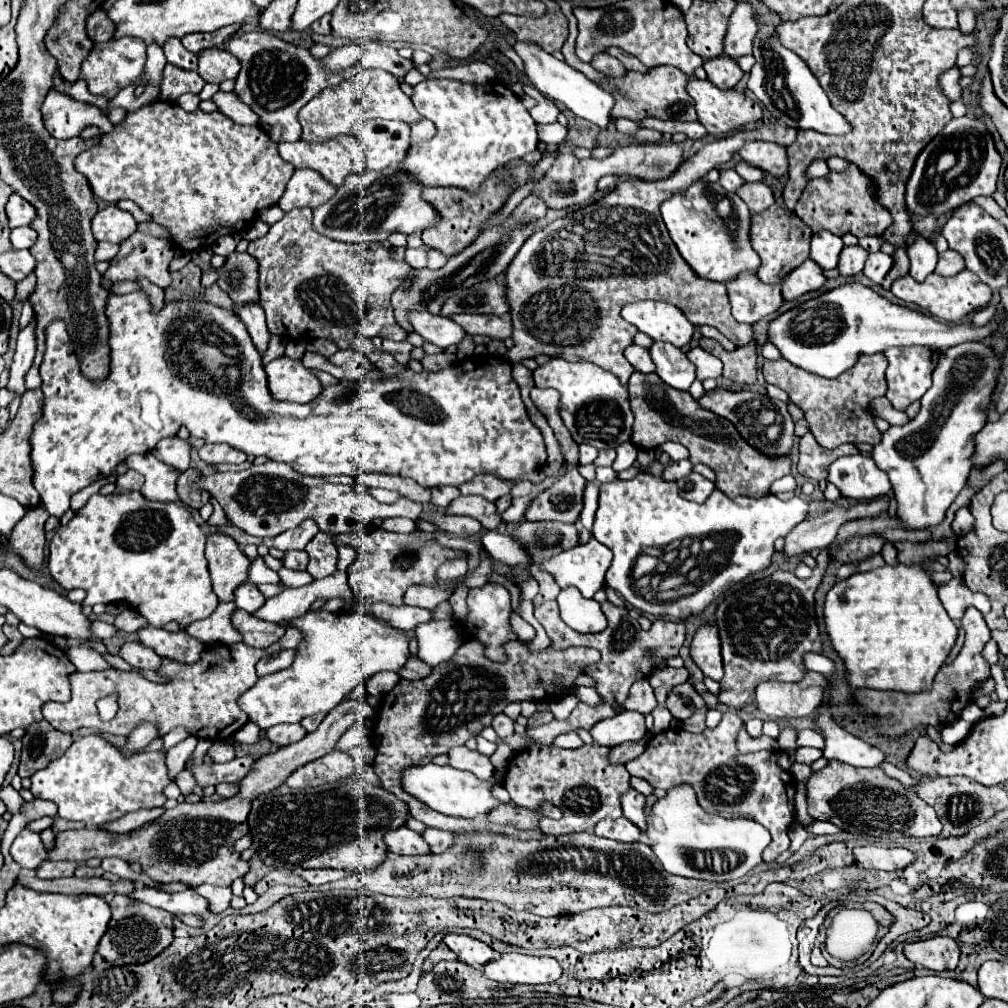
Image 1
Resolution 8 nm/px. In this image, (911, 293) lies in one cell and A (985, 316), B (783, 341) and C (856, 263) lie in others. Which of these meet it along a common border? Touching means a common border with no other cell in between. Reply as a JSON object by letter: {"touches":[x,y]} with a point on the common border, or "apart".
{"A":{"touches":[977,309]},"B":{"touches":[944,321]},"C":"apart"}

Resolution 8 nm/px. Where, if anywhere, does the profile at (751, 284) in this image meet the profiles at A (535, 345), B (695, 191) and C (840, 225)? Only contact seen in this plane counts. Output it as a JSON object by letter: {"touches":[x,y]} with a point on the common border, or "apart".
{"A":{"touches":[730,308]},"B":{"touches":[738,274]},"C":"apart"}

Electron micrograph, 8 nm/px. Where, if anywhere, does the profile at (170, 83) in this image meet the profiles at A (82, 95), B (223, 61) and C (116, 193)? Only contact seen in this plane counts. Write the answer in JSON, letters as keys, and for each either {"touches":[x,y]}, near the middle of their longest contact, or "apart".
{"A":"apart","B":{"touches":[201,76]},"C":{"touches":[167,100]}}

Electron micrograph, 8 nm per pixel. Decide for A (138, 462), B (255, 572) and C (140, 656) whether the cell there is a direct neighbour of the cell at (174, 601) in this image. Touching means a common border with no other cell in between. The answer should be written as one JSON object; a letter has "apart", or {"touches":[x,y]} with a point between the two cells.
{"A":{"touches":[157,500]},"B":"apart","C":"apart"}

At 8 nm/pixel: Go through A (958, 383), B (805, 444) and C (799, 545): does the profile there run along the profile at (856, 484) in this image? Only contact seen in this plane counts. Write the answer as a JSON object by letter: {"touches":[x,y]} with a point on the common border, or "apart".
{"A":{"touches":[884,471]},"B":{"touches":[838,458]},"C":{"touches":[870,498]}}

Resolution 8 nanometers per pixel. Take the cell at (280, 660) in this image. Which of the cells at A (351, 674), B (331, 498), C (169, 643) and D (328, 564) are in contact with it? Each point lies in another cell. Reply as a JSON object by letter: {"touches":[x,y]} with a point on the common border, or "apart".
{"A":{"touches":[283,669]},"B":"apart","C":"apart","D":"apart"}

